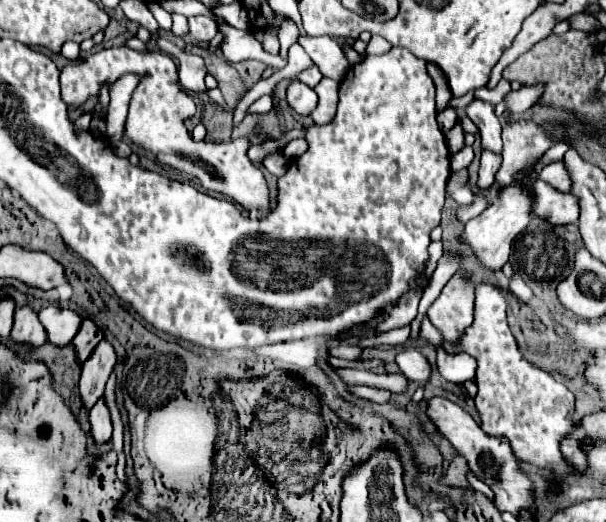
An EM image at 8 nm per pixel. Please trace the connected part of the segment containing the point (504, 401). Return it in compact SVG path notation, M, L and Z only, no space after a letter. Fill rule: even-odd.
M493 285L475 287L475 321L461 337L457 347L444 343L449 353L469 353L477 359L477 395L475 407L481 417L481 429L493 437L505 437L519 461L541 469L565 473L567 465L559 453L559 441L575 429L573 393L547 371L531 365L521 351L507 325L505 297Z

